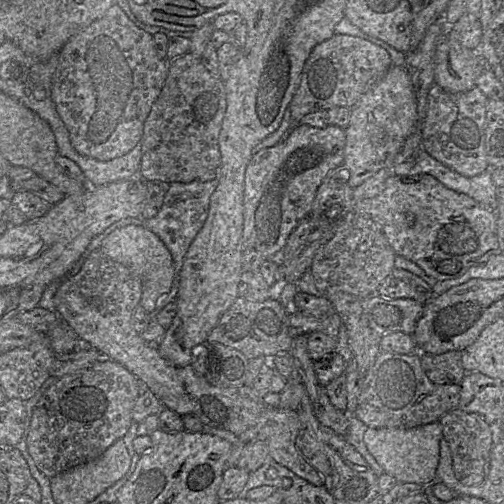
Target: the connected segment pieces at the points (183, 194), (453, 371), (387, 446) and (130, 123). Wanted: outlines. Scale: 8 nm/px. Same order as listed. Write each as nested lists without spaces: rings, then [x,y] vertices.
[[[217,178],[210,181],[196,179],[190,183],[171,182],[168,184],[164,202],[158,214],[155,217],[142,220],[142,225],[153,231],[170,251],[177,280],[181,280],[186,254],[208,217],[211,196],[218,185]]]
[[[459,350],[422,354],[421,362],[427,377],[435,384],[460,384],[467,373]]]
[[[439,421],[413,428],[368,427],[364,434],[368,451],[386,474],[398,483],[414,482],[425,486],[430,486],[436,480],[442,438],[443,427]]]
[[[114,3],[103,17],[74,35],[58,54],[58,65],[52,80],[52,99],[69,131],[72,146],[79,153],[101,161],[128,153],[140,142],[144,123],[169,73],[171,61],[159,57],[153,35],[137,27]]]

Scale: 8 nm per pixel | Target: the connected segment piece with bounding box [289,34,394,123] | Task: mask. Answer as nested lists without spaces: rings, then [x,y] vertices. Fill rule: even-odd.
[[[335,34],[330,39],[317,45],[304,65],[300,85],[289,104],[293,123],[299,123],[306,114],[319,110],[329,110],[337,106],[351,108],[371,87],[384,77],[392,66],[394,66],[392,58],[383,47],[360,37]]]

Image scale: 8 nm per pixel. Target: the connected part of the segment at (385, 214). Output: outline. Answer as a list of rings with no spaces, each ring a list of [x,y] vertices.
[[[430,174],[418,175],[393,175],[385,182],[384,190],[373,198],[362,199],[356,201],[354,212],[366,215],[377,223],[384,235],[386,236],[389,244],[398,256],[402,256],[421,267],[424,272],[433,279],[444,280],[453,279],[463,275],[470,267],[487,262],[491,256],[499,252],[499,239],[497,236],[497,218],[494,212],[487,209],[485,206],[474,200],[469,195],[455,191],[445,186],[437,178]]]

